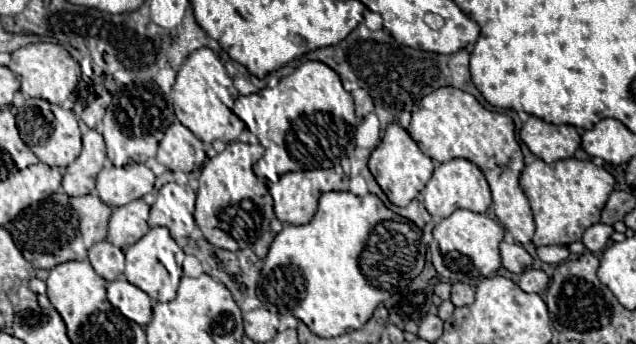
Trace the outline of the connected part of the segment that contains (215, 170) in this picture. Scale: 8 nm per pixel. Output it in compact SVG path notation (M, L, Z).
M246 124L237 141L225 143L216 140L210 144L225 144L225 151L209 159L201 169L193 217L203 237L211 245L227 251L239 251L249 247L265 231L269 231L269 221L275 217L273 199L268 188L253 173L253 159L259 161L263 147Z

